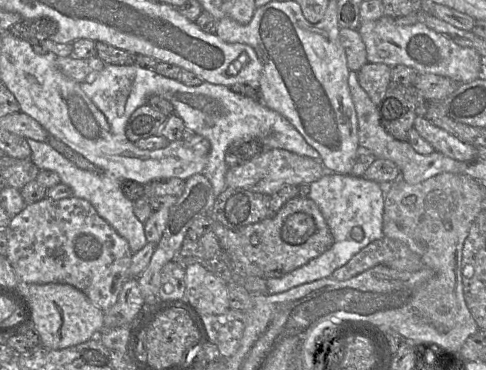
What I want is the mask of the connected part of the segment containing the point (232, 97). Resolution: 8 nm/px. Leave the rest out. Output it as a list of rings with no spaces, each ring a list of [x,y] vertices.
[[[134,64],[105,65],[100,72],[80,86],[106,117],[115,139],[120,141],[128,141],[126,125],[138,107],[148,104],[154,95],[168,100],[174,107],[174,113],[183,120],[187,133],[201,135],[210,142],[207,164],[202,174],[210,181],[216,197],[226,188],[225,176],[229,168],[225,162],[225,153],[235,142],[259,140],[266,149],[283,149],[321,162],[320,154],[281,114],[269,109],[261,100],[235,93],[224,85],[204,81],[199,86],[187,86],[177,79],[162,76],[154,70]]]

